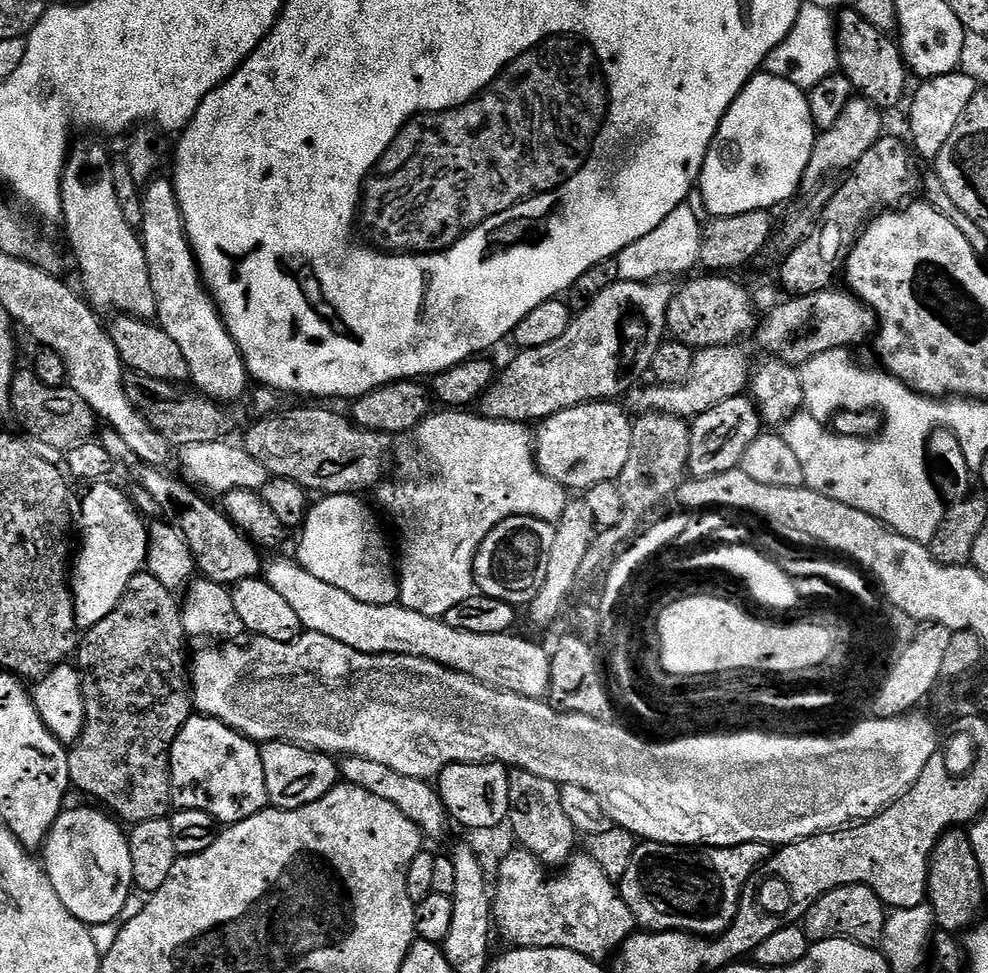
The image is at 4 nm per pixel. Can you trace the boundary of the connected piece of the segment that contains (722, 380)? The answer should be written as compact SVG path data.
M723 344L717 348L701 348L696 352L696 361L692 373L683 384L660 384L656 388L644 388L631 393L632 404L637 413L660 413L662 415L695 418L706 414L718 402L726 398L745 395L750 384L750 367L748 356L736 344Z

